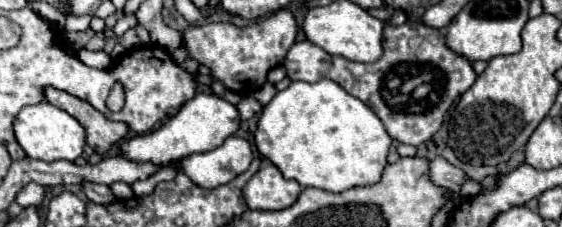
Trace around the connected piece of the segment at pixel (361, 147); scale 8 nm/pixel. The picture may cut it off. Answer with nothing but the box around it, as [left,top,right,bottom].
[254,78,392,192]

